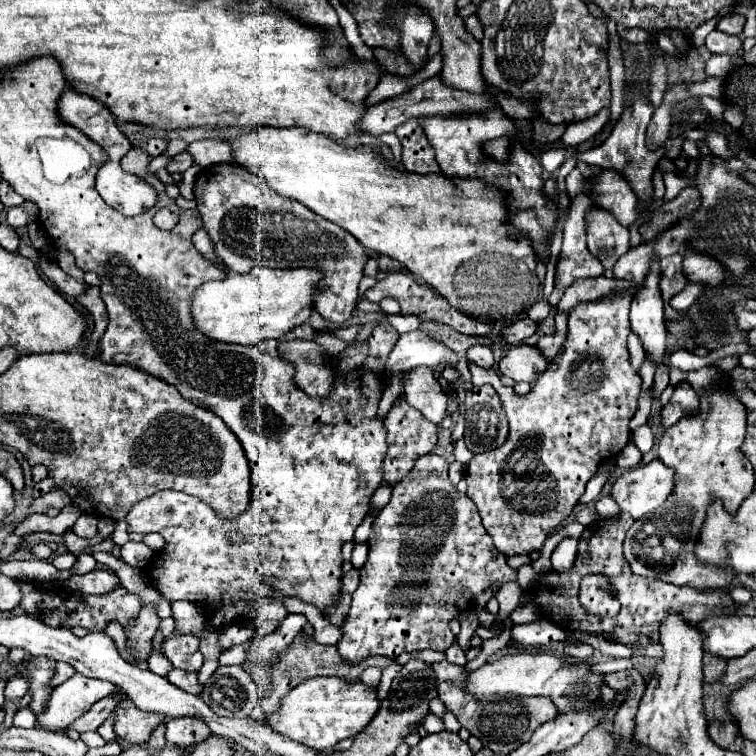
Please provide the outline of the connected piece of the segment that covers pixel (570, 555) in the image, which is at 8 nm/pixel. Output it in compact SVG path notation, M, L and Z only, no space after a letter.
M564 538L550 556L552 568L558 572L566 572L568 566L572 566L576 560L576 550L578 550L578 538Z

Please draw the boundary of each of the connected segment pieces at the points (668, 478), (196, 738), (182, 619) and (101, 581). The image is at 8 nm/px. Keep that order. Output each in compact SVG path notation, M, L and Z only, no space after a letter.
M656 458L648 464L622 472L612 482L610 496L620 506L620 512L626 512L638 520L662 506L666 496L672 492L672 486L674 472Z
M196 716L168 718L166 720L166 740L176 746L194 746L210 736L210 728L204 720Z
M170 600L170 606L172 606L172 616L176 620L176 630L180 634L186 634L186 632L192 632L192 634L198 634L202 632L202 624L204 624L204 614L188 600L180 600L180 602L172 602Z
M92 570L82 576L74 574L66 582L68 590L84 592L84 594L106 594L106 592L112 592L118 584L120 584L118 576L114 572L106 572L106 570Z

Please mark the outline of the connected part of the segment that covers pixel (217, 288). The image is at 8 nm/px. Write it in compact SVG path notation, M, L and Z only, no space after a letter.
M256 266L248 274L232 272L224 280L210 280L198 286L190 302L190 314L196 330L210 340L256 346L270 338L284 338L294 326L306 322L318 280L320 274L316 270L270 270Z

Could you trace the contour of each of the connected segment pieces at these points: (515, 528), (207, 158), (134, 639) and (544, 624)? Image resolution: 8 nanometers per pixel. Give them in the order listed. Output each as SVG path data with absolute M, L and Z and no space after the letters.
M608 298L608 300L602 300L602 302L594 302L594 304L578 304L572 312L570 312L570 318L568 318L568 338L560 350L558 356L554 356L552 360L552 366L534 382L532 390L526 394L526 396L518 396L512 388L506 388L502 386L502 382L498 380L498 372L496 370L484 370L476 364L469 362L469 371L471 374L472 383L475 386L481 386L485 383L492 384L502 400L502 406L506 410L506 416L508 416L508 424L510 424L510 434L508 434L508 440L498 448L498 450L490 450L486 454L476 454L468 466L466 466L466 476L464 480L468 482L468 492L466 496L478 506L478 512L482 516L482 524L484 528L488 530L488 534L492 536L494 540L494 546L506 554L506 556L512 556L512 554L530 554L534 550L540 550L542 548L542 542L548 534L552 534L572 512L572 508L578 504L578 500L582 498L584 494L584 488L586 488L586 482L596 474L596 470L600 468L602 460L606 458L614 458L620 454L620 450L628 444L628 424L636 412L636 406L638 406L638 396L640 396L640 390L642 390L642 378L632 370L630 362L628 362L628 348L626 348L626 338L628 334L632 332L630 330L630 320L628 320L628 310L630 310L630 298Z
M214 138L214 140L196 140L188 144L190 154L194 156L194 164L200 168L218 164L218 162L232 162L230 156L230 146L226 146L222 140Z
M144 604L140 614L136 616L136 624L134 628L126 630L128 642L132 644L132 648L136 650L136 654L140 658L148 658L150 650L152 650L152 636L160 624L160 618L156 614L158 606L156 604Z
M544 618L530 624L514 624L510 628L510 636L522 646L548 646L556 640L566 640L566 632L556 622Z

